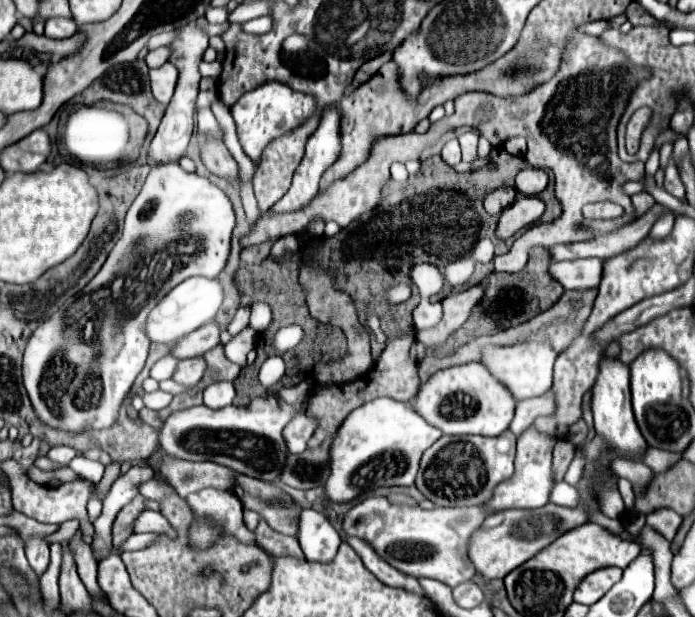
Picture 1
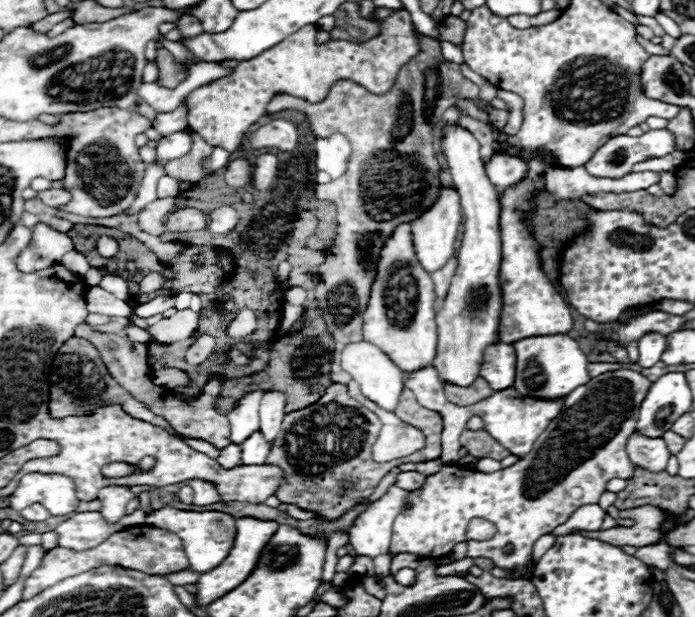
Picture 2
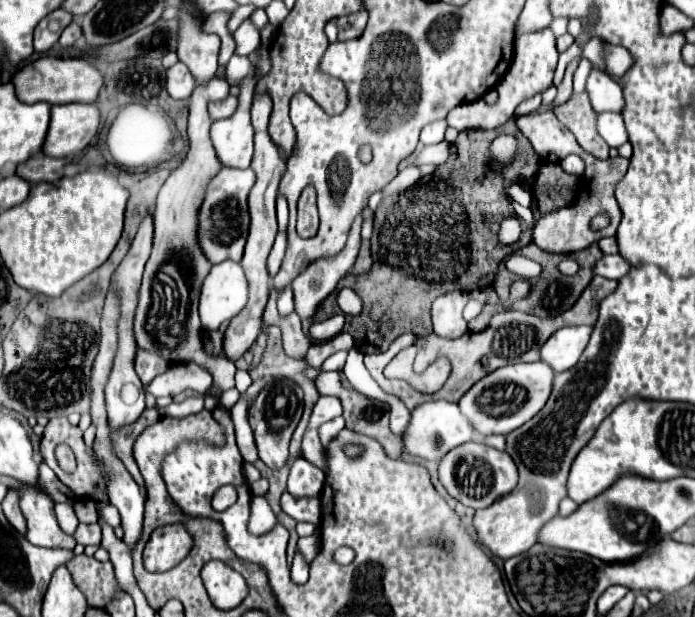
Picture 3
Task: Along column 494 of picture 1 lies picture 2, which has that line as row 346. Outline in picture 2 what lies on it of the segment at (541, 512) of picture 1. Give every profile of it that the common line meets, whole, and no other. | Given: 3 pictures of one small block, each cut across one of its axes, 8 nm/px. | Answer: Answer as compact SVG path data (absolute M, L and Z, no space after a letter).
M568 334L558 336L530 336L512 344L516 350L516 380L514 388L520 396L536 396L536 398L556 398L568 396L574 388L586 384L588 376L588 358L578 348L578 342Z

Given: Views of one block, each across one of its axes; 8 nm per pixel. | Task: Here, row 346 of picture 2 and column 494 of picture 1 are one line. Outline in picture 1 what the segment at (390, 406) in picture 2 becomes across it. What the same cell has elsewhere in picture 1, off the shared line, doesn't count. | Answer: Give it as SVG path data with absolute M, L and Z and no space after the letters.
M522 342L514 346L492 344L492 346L482 348L480 364L484 364L496 380L502 380L502 384L510 388L510 394L514 396L514 400L520 402L526 398L542 396L544 392L552 388L552 366L554 366L556 356L558 354L548 344L540 344L540 342Z

